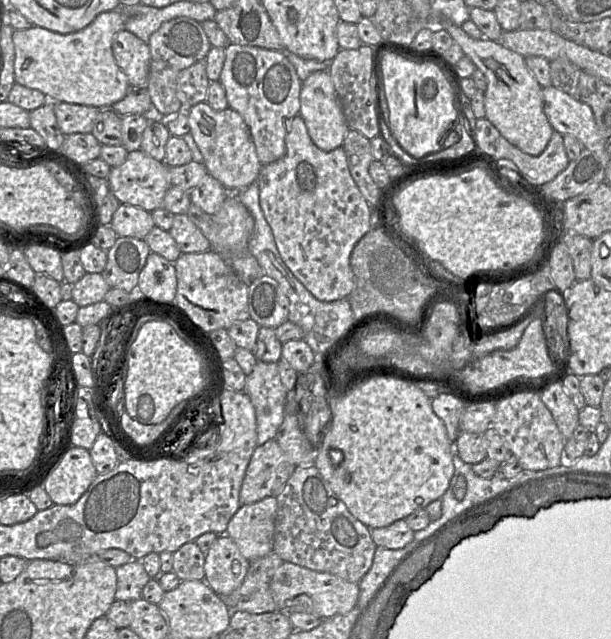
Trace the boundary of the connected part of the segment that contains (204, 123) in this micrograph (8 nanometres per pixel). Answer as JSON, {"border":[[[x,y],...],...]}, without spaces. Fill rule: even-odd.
{"border":[[[207,102],[199,103],[187,111],[190,132],[200,150],[207,173],[230,194],[235,194],[255,182],[261,171],[256,148],[250,131],[239,113],[227,108],[216,111]]]}

